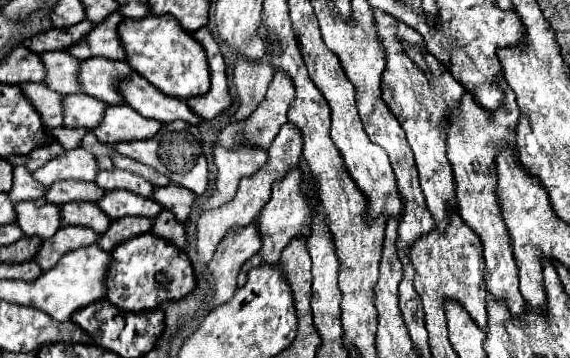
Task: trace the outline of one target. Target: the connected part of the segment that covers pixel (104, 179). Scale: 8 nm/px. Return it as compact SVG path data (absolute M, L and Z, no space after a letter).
M120 169L100 171L96 177L96 185L102 187L104 191L126 189L126 191L132 191L142 197L152 197L152 193L154 193L154 187L146 179L142 179L140 175L134 175L130 171L120 171Z

